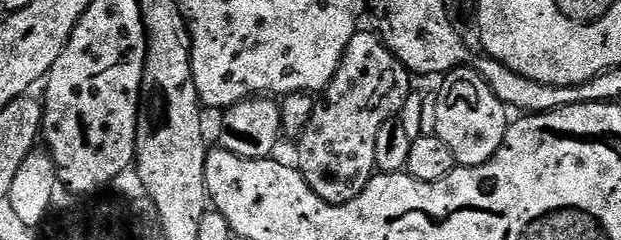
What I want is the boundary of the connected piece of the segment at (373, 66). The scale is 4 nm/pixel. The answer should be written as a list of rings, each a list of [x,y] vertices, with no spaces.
[[[359,31],[352,35],[340,59],[336,75],[315,100],[312,119],[296,141],[298,172],[310,184],[312,191],[316,191],[316,195],[320,195],[320,199],[327,201],[329,205],[347,205],[352,199],[356,199],[356,195],[360,195],[360,191],[364,191],[364,187],[376,173],[376,137],[381,125],[395,115],[401,114],[406,106],[406,100],[412,96],[410,70],[404,67],[404,63],[400,63],[400,59],[396,59],[396,55],[392,55],[392,51],[377,32],[369,32]]]

